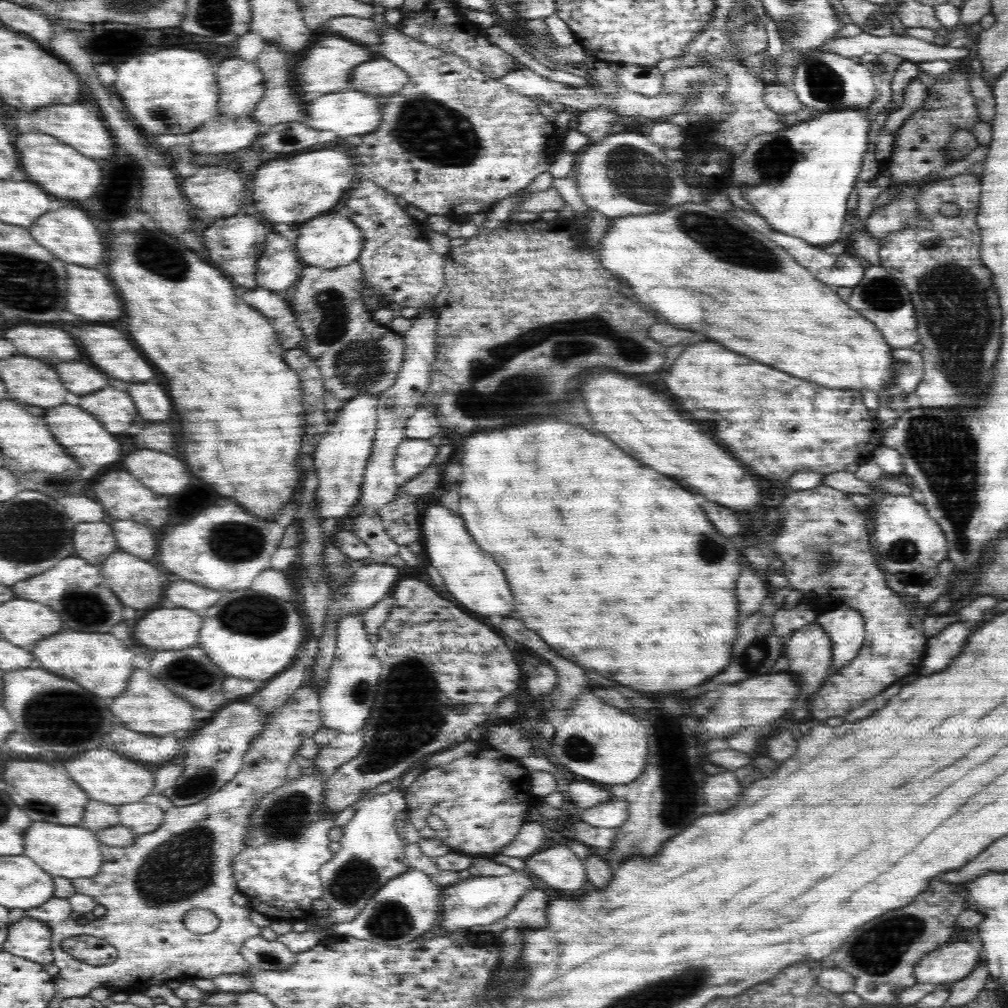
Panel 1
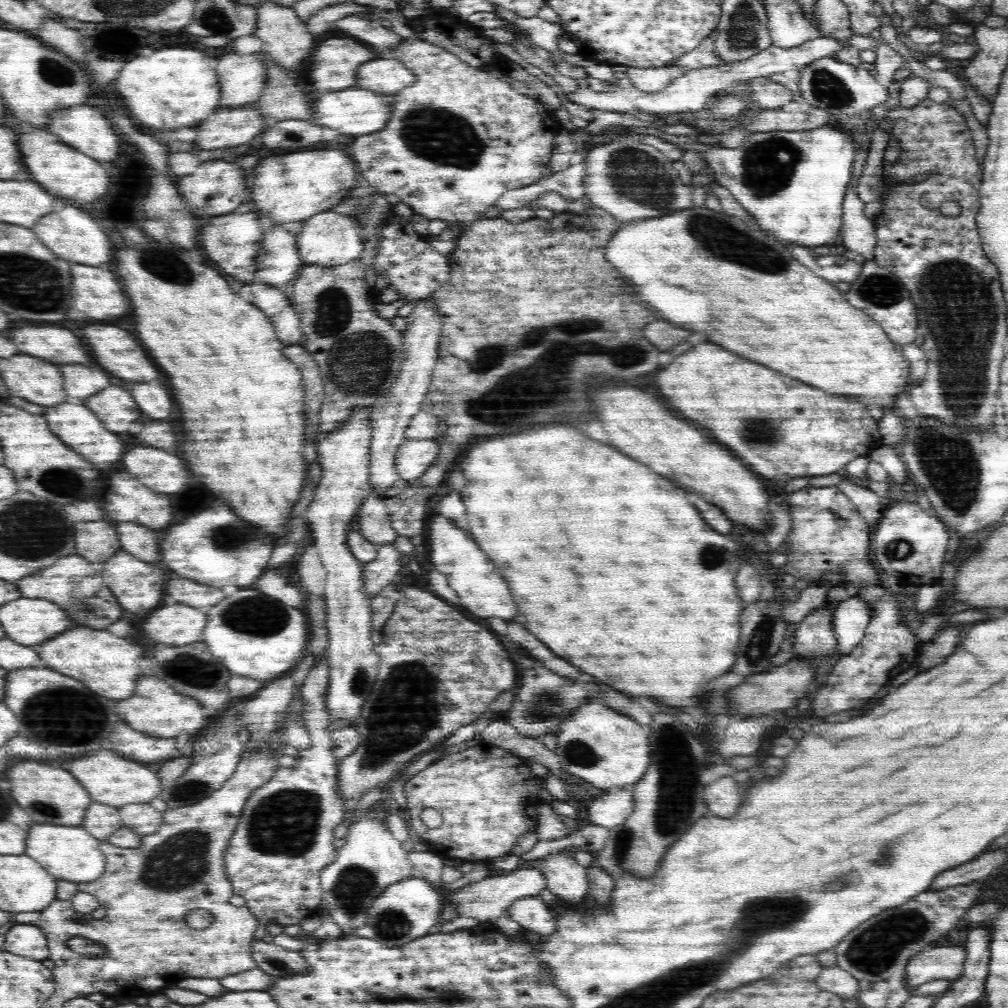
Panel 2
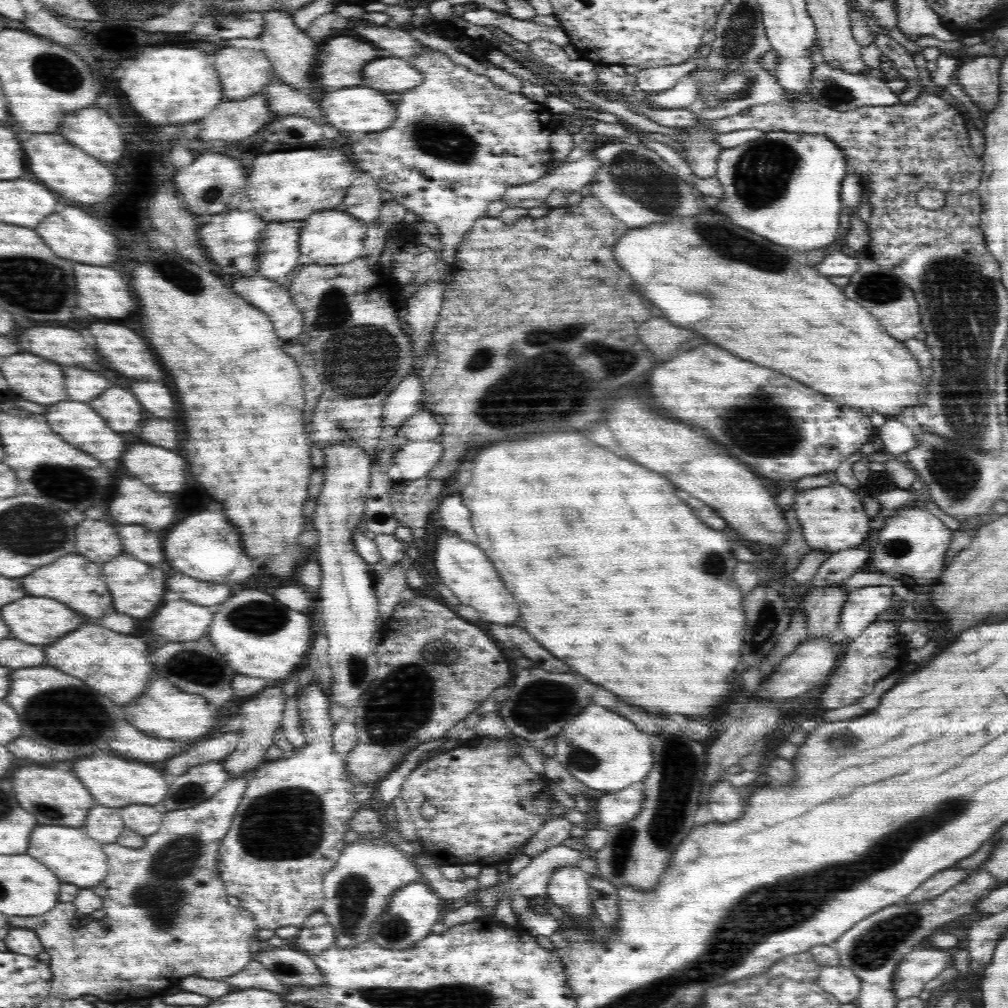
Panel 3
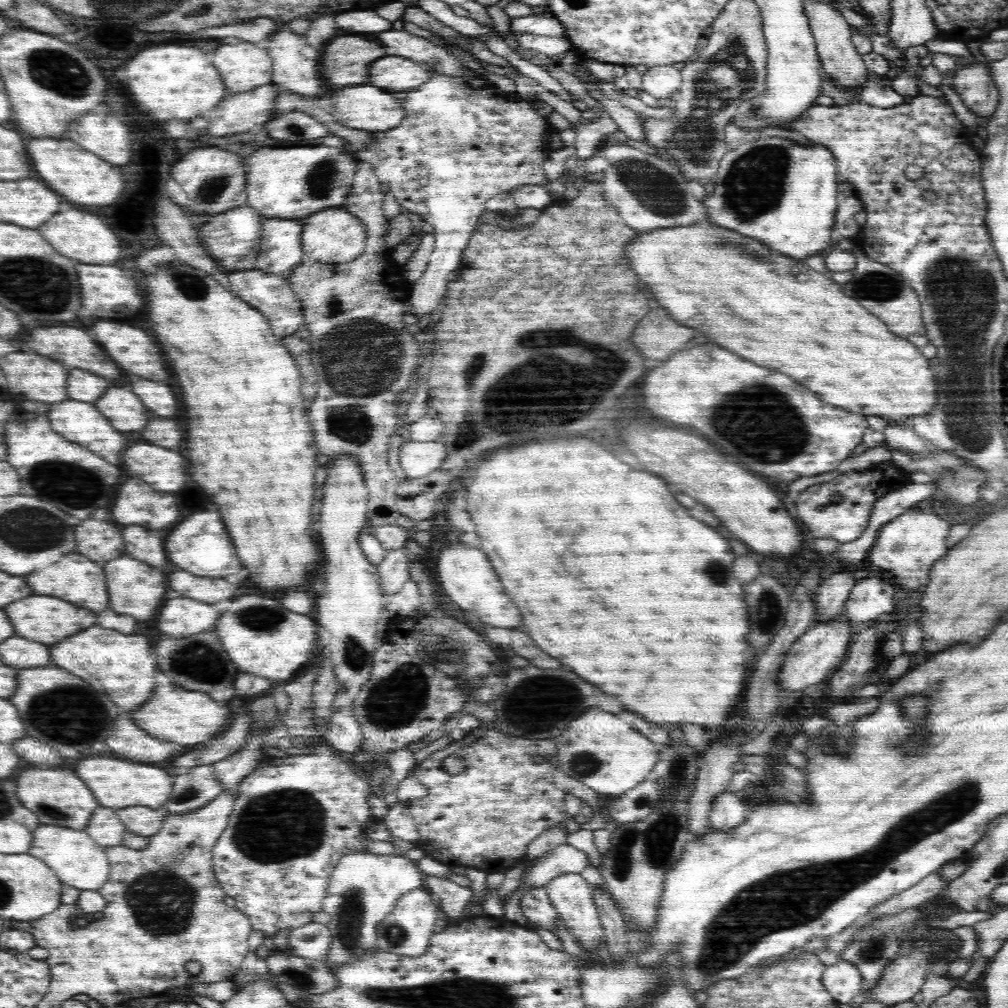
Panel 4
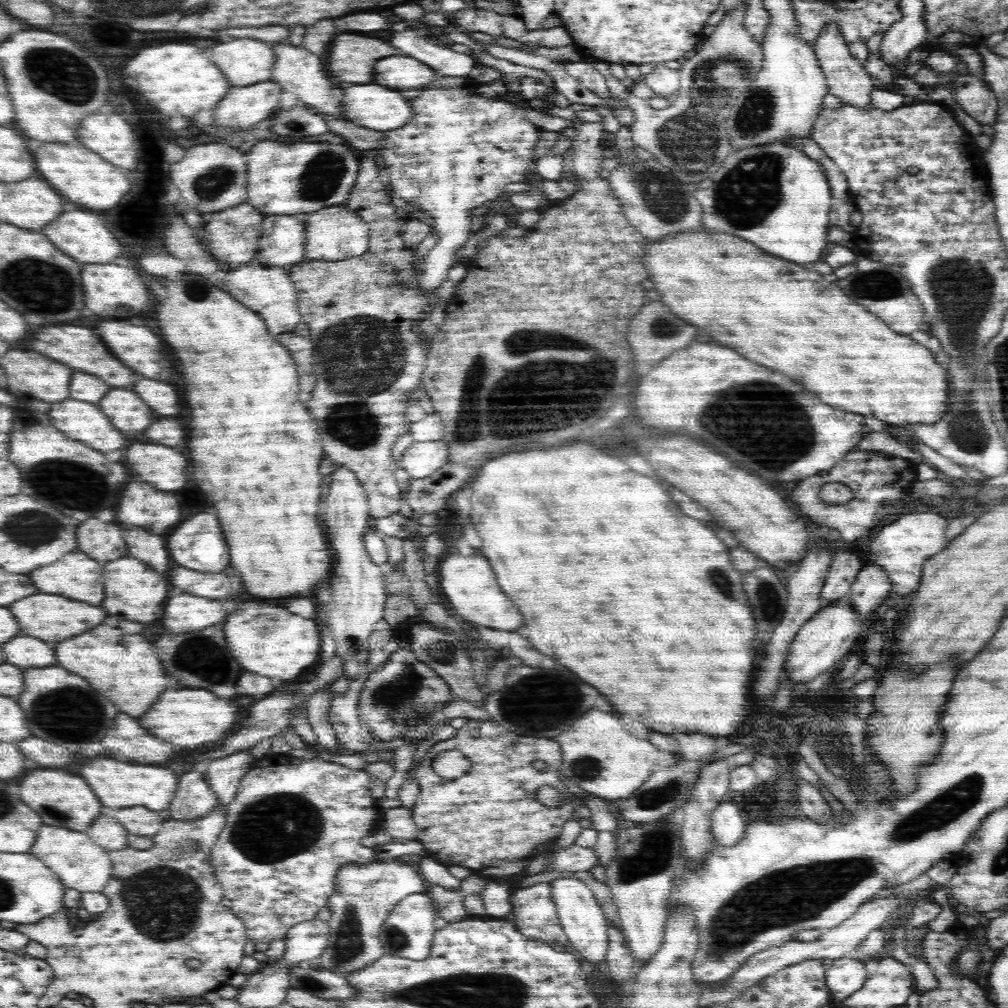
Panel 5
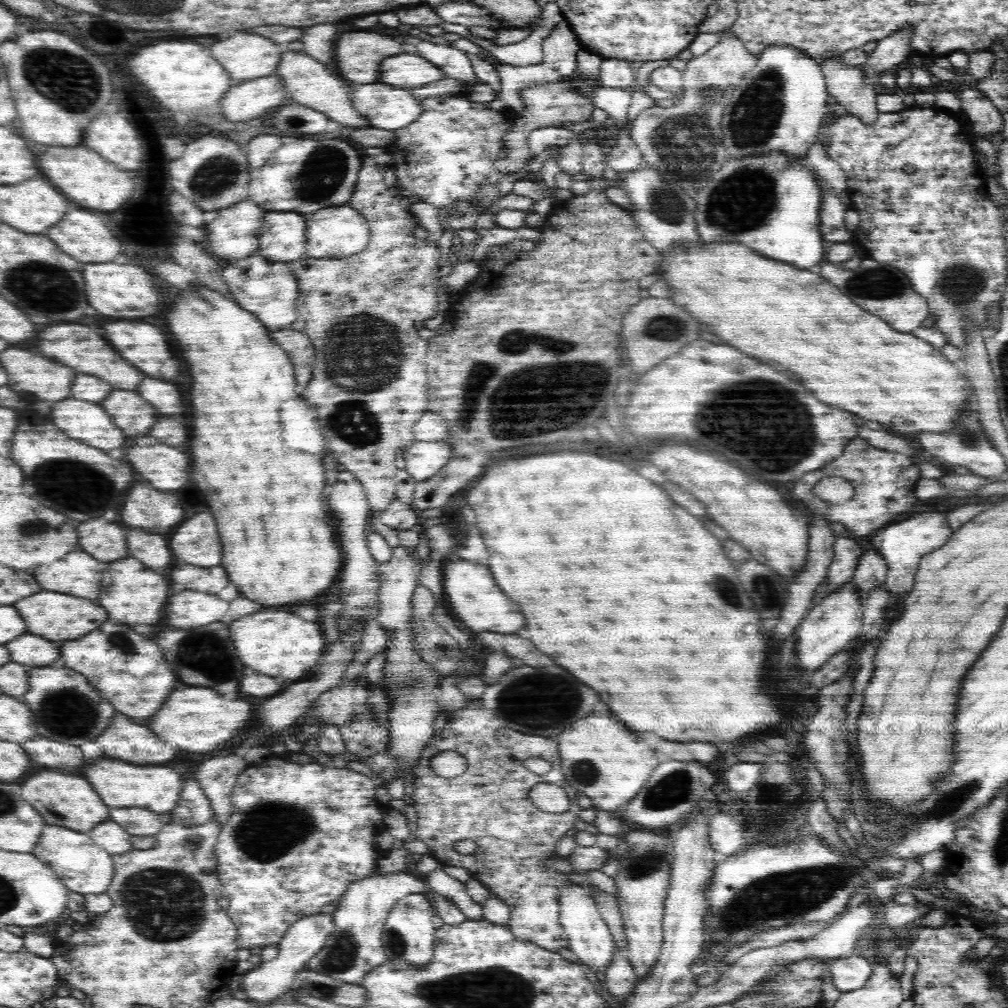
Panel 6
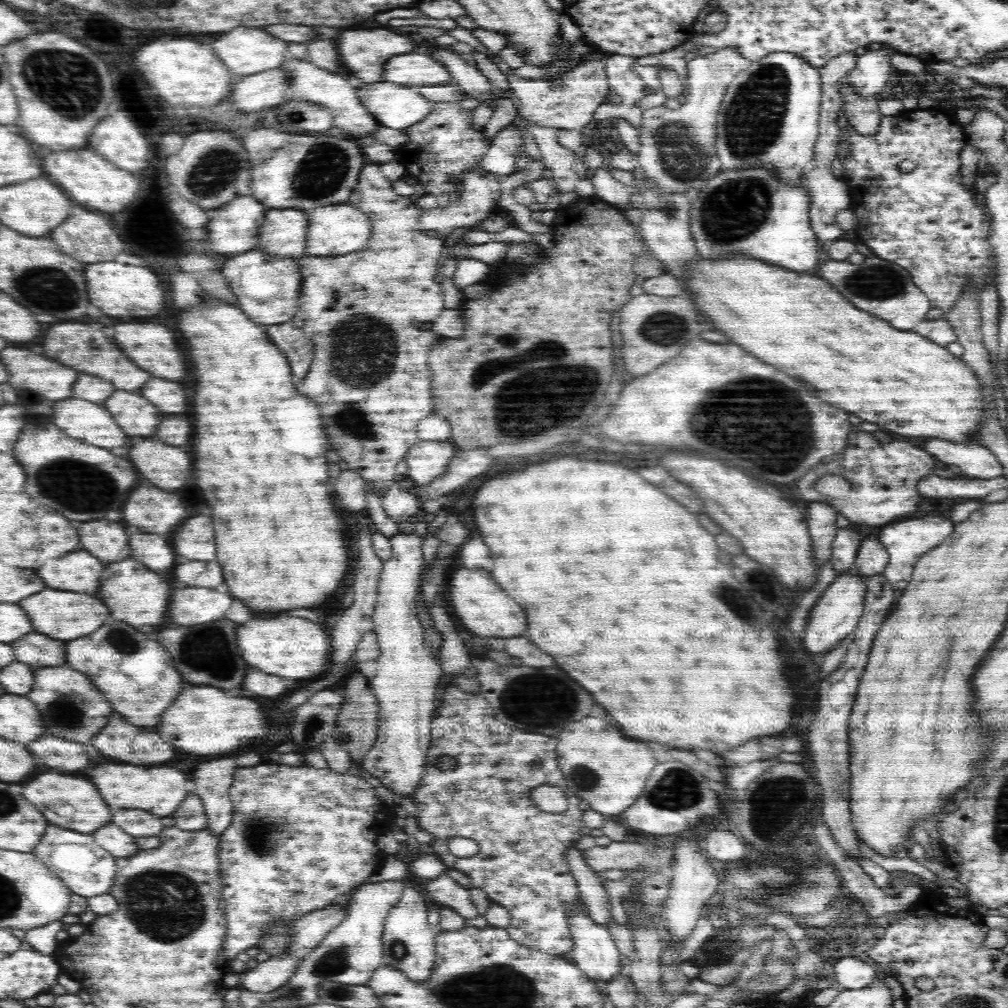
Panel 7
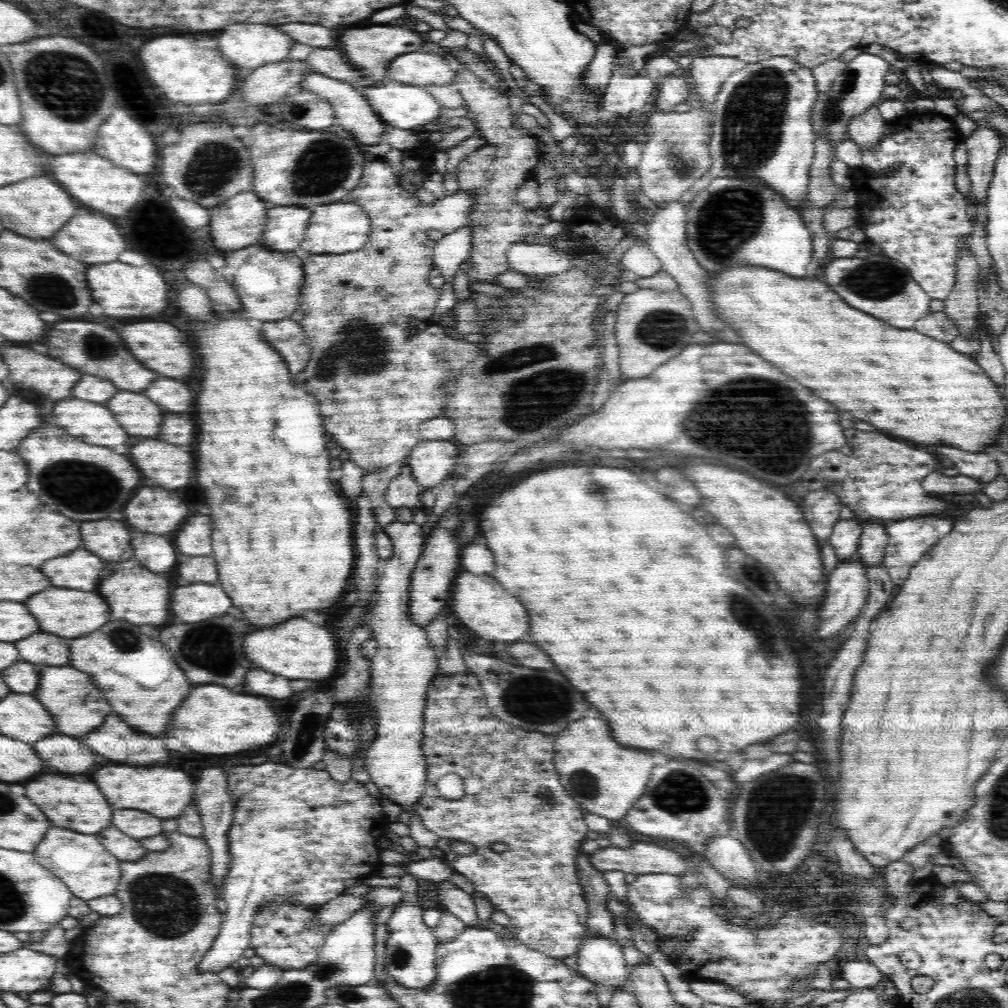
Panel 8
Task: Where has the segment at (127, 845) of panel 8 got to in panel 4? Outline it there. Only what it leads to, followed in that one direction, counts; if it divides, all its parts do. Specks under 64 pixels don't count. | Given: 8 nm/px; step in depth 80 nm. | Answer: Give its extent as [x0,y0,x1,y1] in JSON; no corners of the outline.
[85,808,124,846]

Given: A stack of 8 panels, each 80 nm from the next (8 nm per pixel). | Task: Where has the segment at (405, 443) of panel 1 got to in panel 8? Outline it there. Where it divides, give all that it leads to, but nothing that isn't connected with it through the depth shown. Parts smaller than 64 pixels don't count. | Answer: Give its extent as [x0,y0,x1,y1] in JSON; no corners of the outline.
[406,440,461,488]

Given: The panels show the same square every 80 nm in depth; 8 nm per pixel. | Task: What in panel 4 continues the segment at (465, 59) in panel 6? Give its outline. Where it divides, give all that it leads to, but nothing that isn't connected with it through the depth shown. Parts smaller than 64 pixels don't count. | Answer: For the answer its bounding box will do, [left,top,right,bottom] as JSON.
[372,26,470,75]

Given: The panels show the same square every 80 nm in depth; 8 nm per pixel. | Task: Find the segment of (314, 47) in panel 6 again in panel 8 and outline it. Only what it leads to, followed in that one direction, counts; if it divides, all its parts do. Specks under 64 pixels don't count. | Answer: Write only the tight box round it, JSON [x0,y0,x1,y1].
[306,47,368,90]

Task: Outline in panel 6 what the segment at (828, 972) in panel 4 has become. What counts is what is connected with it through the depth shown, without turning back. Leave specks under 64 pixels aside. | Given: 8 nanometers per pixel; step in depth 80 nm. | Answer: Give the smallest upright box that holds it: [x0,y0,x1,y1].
[830,953,873,993]

